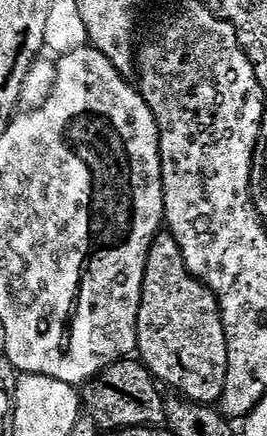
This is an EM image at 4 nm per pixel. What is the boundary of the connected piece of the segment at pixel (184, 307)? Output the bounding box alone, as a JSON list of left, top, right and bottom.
[138,235,231,403]

